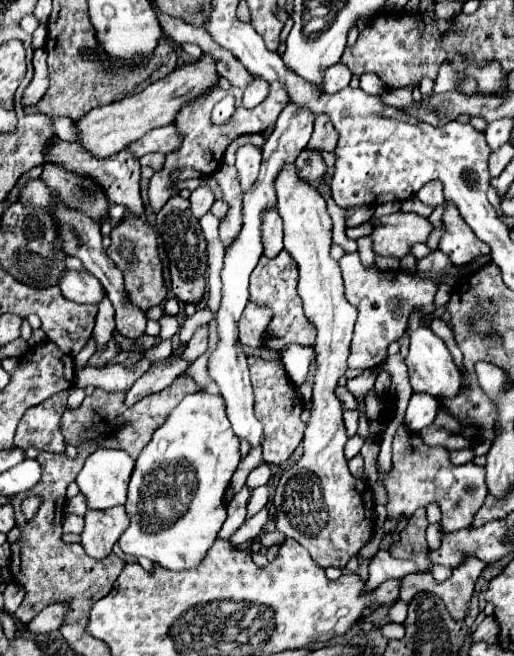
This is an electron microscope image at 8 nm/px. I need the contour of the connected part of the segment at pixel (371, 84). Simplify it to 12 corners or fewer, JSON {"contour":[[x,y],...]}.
{"contour":[[363,74],[361,88],[367,94],[381,94],[383,82],[377,74]]}

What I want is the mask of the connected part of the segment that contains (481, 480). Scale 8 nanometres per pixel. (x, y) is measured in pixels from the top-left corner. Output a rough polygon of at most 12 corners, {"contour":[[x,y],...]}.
{"contour":[[401,426],[385,478],[387,512],[437,502],[445,532],[467,528],[487,496],[485,468]]}

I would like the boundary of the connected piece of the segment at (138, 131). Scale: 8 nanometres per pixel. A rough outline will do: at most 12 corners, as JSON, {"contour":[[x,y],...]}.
{"contour":[[203,54],[77,120],[95,156],[121,152],[219,88]]}

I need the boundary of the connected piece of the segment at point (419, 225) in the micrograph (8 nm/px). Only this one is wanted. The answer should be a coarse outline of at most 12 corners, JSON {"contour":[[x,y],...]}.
{"contour":[[413,212],[375,220],[379,256],[403,258],[433,224]]}

